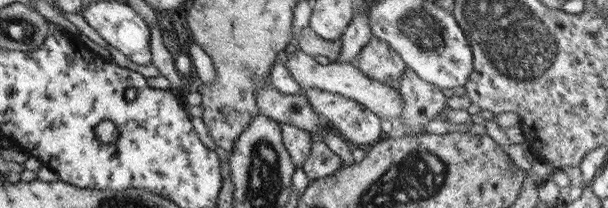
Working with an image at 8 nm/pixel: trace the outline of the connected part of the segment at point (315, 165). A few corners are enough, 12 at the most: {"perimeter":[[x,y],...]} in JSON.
{"perimeter":[[314,136],[301,168],[311,181],[342,166],[341,159]]}

